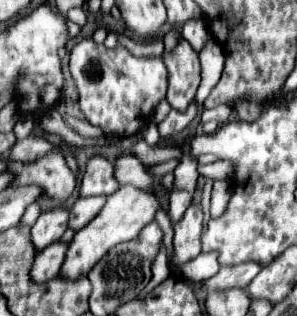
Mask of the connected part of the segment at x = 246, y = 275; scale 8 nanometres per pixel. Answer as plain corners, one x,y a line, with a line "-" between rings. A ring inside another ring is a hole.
255,261
239,263
233,267
221,267
221,271
205,281
207,291
215,291
217,287
247,287
251,279
261,271
261,265

